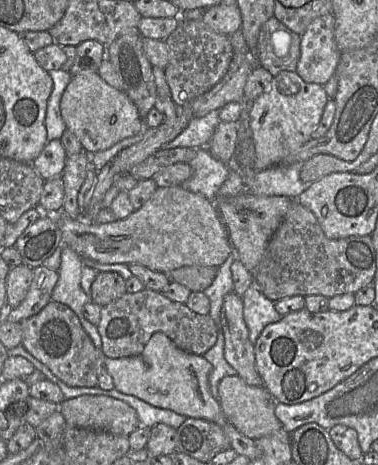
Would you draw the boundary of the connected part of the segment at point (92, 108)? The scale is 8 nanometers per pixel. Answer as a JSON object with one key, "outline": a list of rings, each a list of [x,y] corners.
{"outline":[[[97,72],[73,75],[60,100],[60,113],[66,128],[79,140],[83,151],[93,154],[144,130],[138,107],[122,92],[106,83]]]}

